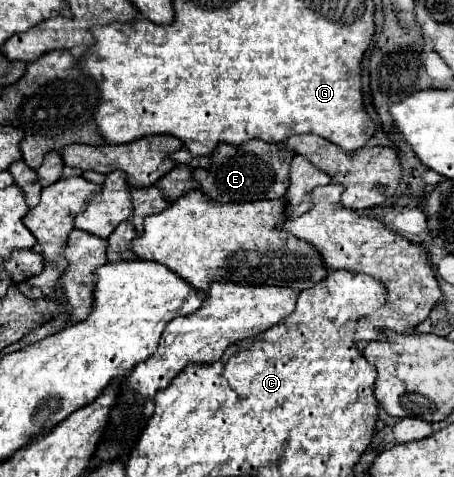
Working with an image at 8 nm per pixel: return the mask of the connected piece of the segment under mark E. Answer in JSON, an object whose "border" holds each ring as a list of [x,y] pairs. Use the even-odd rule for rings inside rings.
{"border":[[[251,139],[243,145],[219,145],[211,155],[209,169],[195,169],[193,179],[199,183],[199,191],[213,203],[253,203],[263,199],[281,199],[289,185],[289,165],[293,153],[285,151],[285,143],[265,143]]]}

